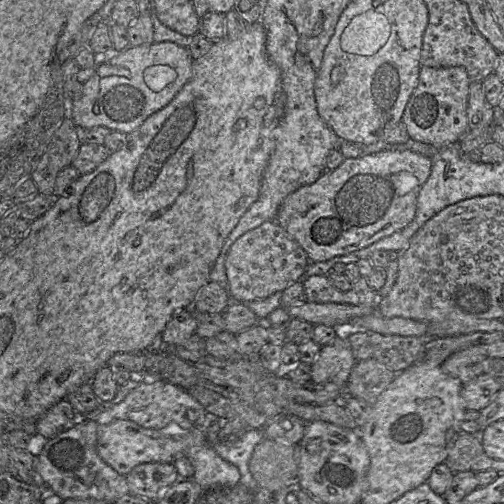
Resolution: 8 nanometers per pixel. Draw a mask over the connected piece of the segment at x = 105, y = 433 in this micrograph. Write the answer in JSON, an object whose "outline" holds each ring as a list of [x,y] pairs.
{"outline":[[[117,419],[109,424],[98,424],[97,451],[101,459],[120,475],[126,476],[135,466],[143,463],[173,463],[180,456],[186,456],[194,466],[192,480],[203,491],[233,487],[240,482],[238,468],[221,458],[199,428],[188,432],[166,434],[162,429],[143,428],[128,419]]]}

